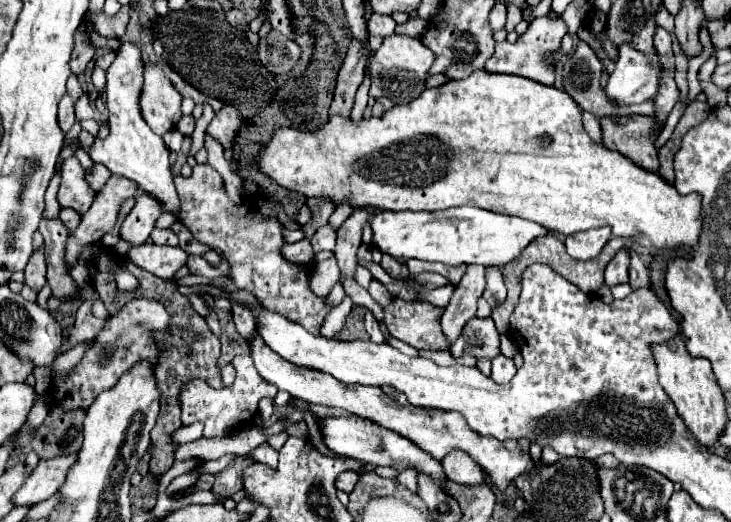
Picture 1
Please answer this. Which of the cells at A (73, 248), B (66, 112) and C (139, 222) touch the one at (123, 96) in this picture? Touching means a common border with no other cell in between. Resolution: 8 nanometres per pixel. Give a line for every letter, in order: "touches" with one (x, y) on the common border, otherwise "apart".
A: touches (126, 177)
B: apart
C: touches (156, 200)

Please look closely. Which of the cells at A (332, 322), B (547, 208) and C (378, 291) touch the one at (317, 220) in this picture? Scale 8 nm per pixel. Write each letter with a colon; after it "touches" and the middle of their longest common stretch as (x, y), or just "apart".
A: apart
B: touches (324, 196)
C: apart

